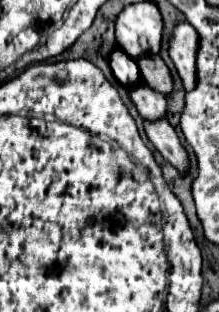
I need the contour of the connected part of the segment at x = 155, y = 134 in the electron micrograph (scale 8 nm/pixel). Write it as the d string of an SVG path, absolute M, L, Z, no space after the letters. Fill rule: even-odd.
M166 118L160 120L144 120L144 130L148 140L154 144L154 148L172 164L176 166L182 174L188 168L188 154L182 148L174 128L170 126L170 122Z

